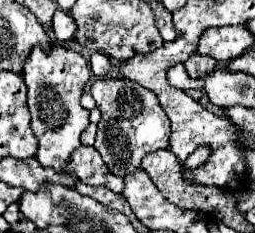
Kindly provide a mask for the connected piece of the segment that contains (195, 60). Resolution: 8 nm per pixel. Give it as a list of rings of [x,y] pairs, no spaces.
[[[193,54],[185,62],[185,68],[191,78],[205,78],[207,74],[215,70],[215,66],[217,66],[217,60],[213,60],[211,56],[201,56],[201,54]]]

